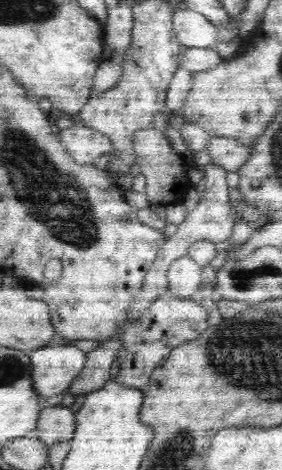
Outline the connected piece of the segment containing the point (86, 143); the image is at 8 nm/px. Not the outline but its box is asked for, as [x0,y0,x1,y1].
[58,125,114,165]

